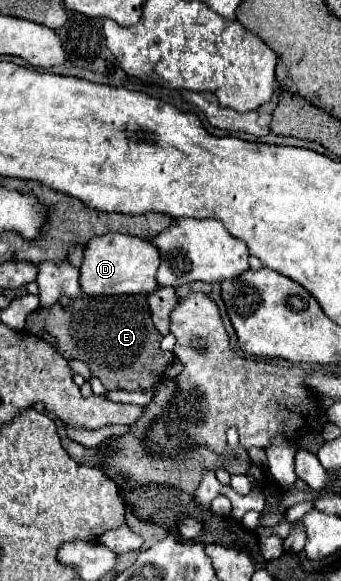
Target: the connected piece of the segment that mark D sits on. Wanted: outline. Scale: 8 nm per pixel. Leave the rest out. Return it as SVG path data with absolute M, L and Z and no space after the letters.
M107 233L103 237L93 237L83 251L83 265L79 269L79 281L87 295L117 295L117 293L153 293L159 283L155 273L161 265L161 255L155 245L131 237Z

